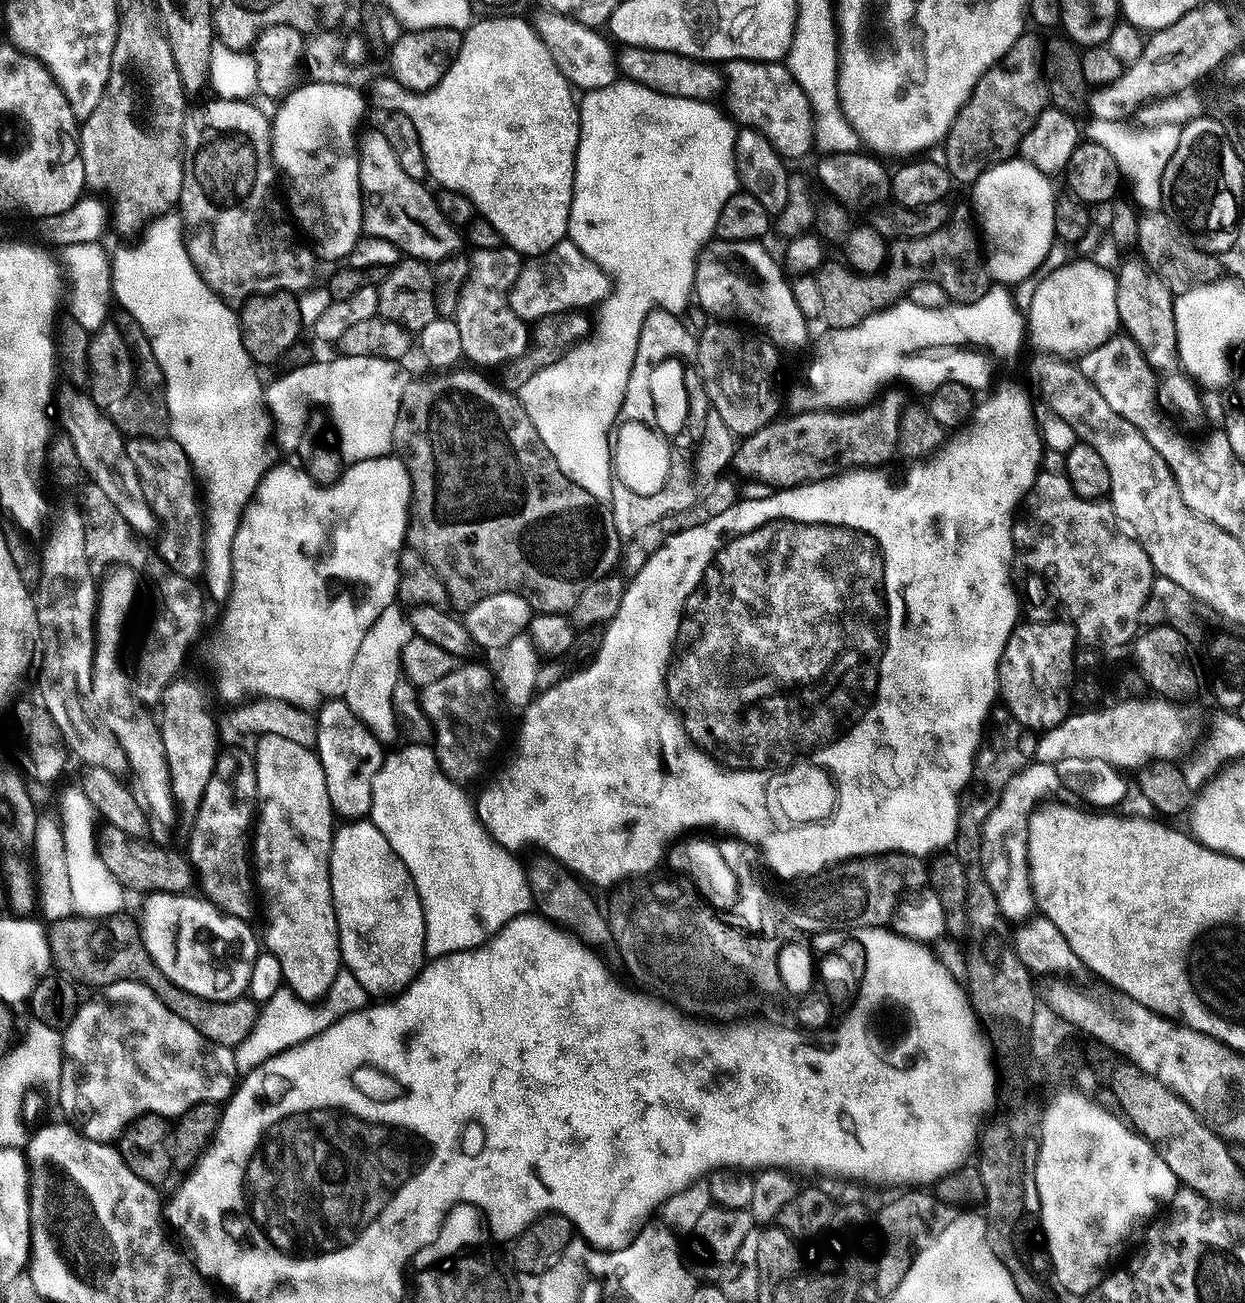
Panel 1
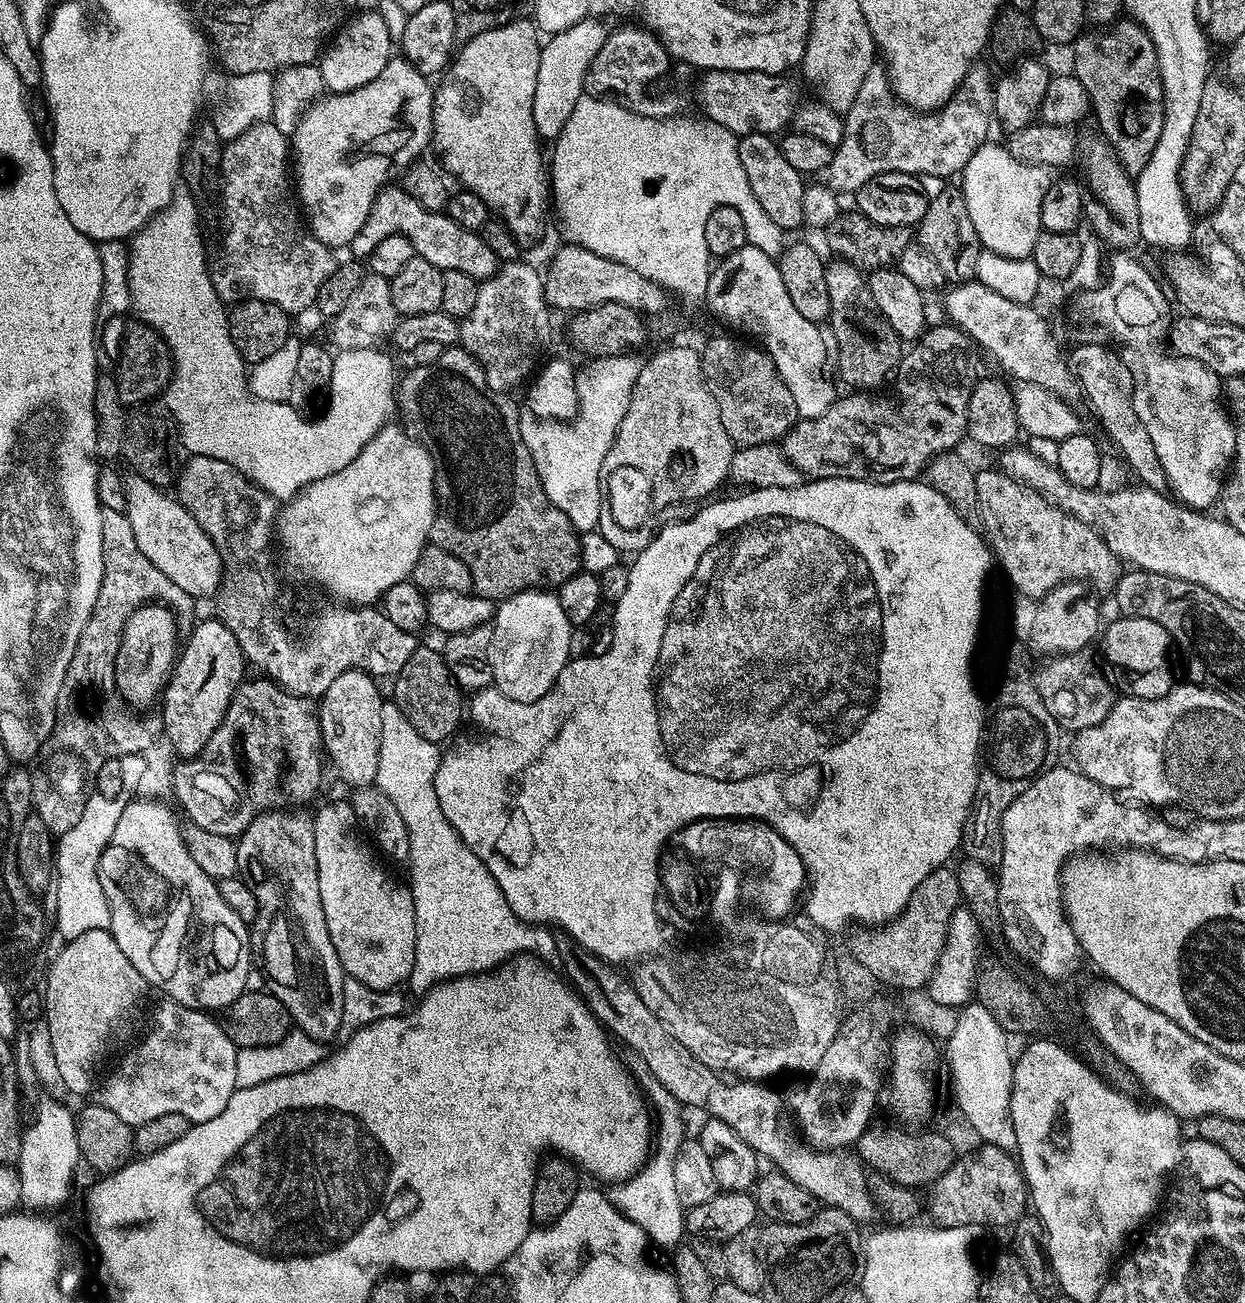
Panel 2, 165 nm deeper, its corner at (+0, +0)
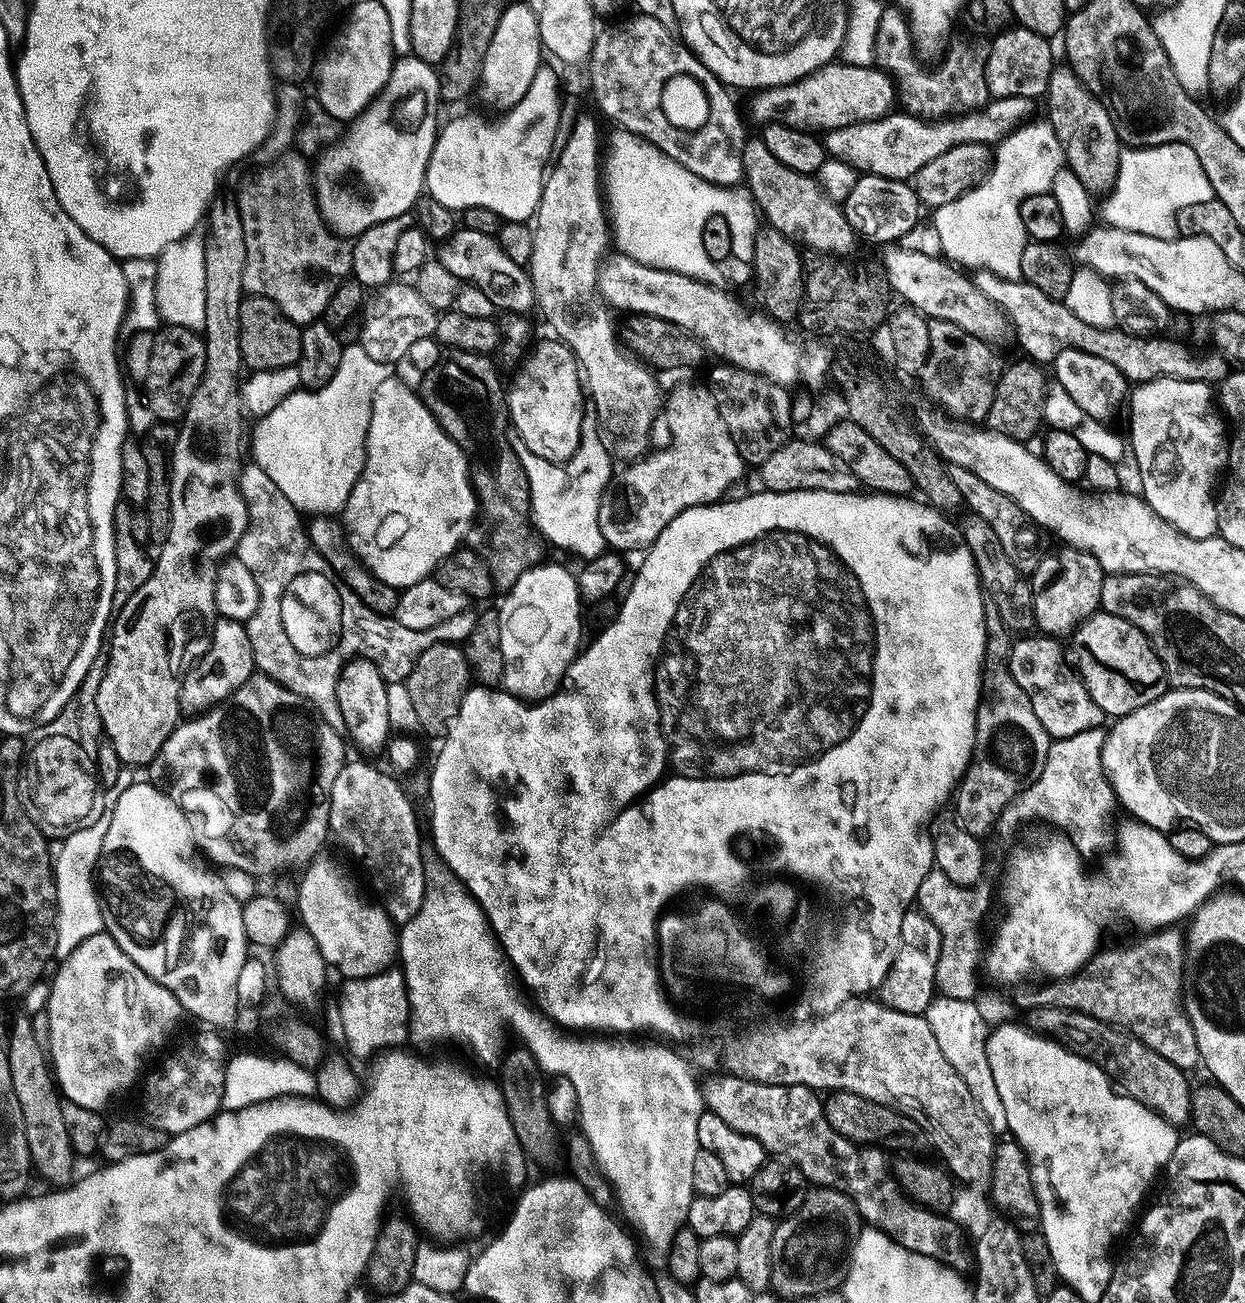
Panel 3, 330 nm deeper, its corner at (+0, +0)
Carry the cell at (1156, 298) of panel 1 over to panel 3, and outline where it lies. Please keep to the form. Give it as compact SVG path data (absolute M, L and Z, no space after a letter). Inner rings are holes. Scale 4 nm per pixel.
M1067 66L1053 67L1048 83L1046 101L1052 107L1050 123L1056 129L1056 137L1064 151L1066 166L1078 176L1088 193L1107 194L1116 184L1120 169L1122 145L1113 113L1104 106L1104 100L1095 96Z

